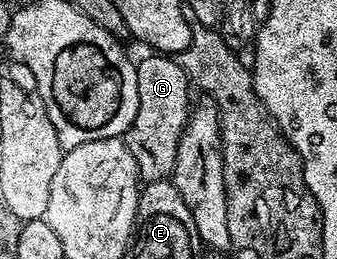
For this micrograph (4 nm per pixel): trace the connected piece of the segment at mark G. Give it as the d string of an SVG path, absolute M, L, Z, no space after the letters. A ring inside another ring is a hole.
M152 52L147 56L149 58L136 62L138 116L134 116L134 124L130 124L128 133L123 135L124 143L130 148L130 156L134 156L140 177L145 183L162 182L171 175L176 166L178 140L190 113L190 79L184 67L175 57L166 54Z

